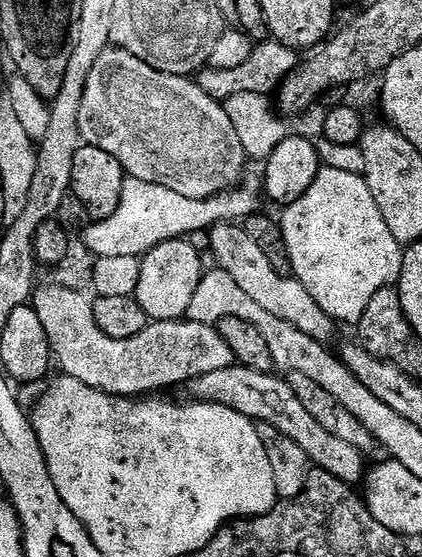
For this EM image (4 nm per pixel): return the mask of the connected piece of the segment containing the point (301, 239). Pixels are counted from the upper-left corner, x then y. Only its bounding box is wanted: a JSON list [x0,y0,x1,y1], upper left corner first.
[281,168,405,319]

